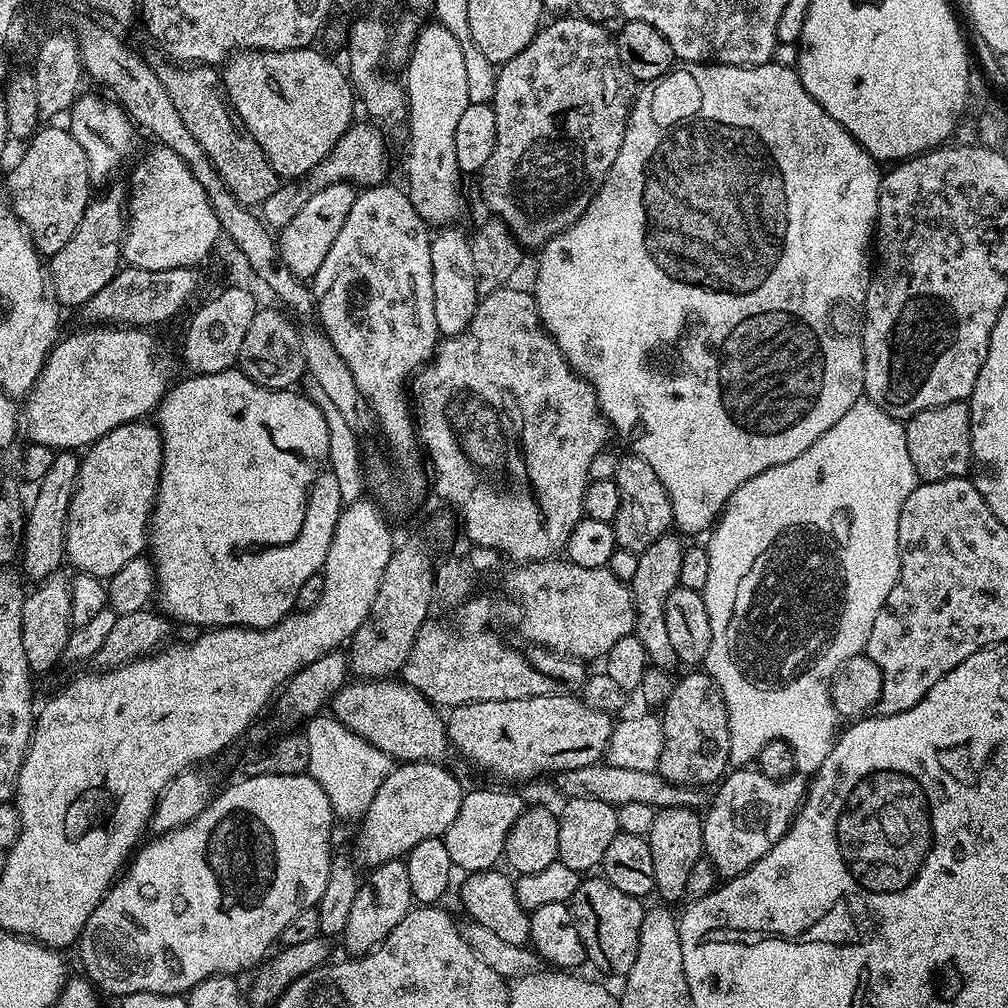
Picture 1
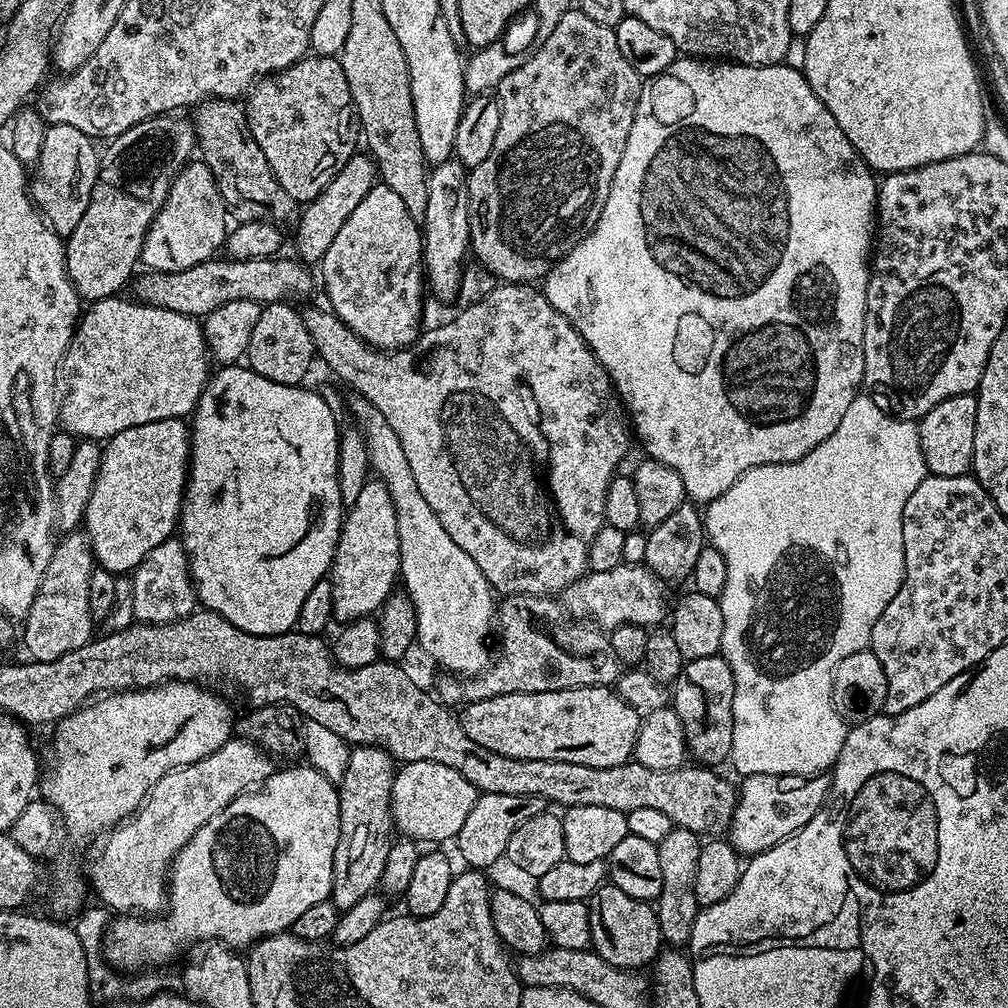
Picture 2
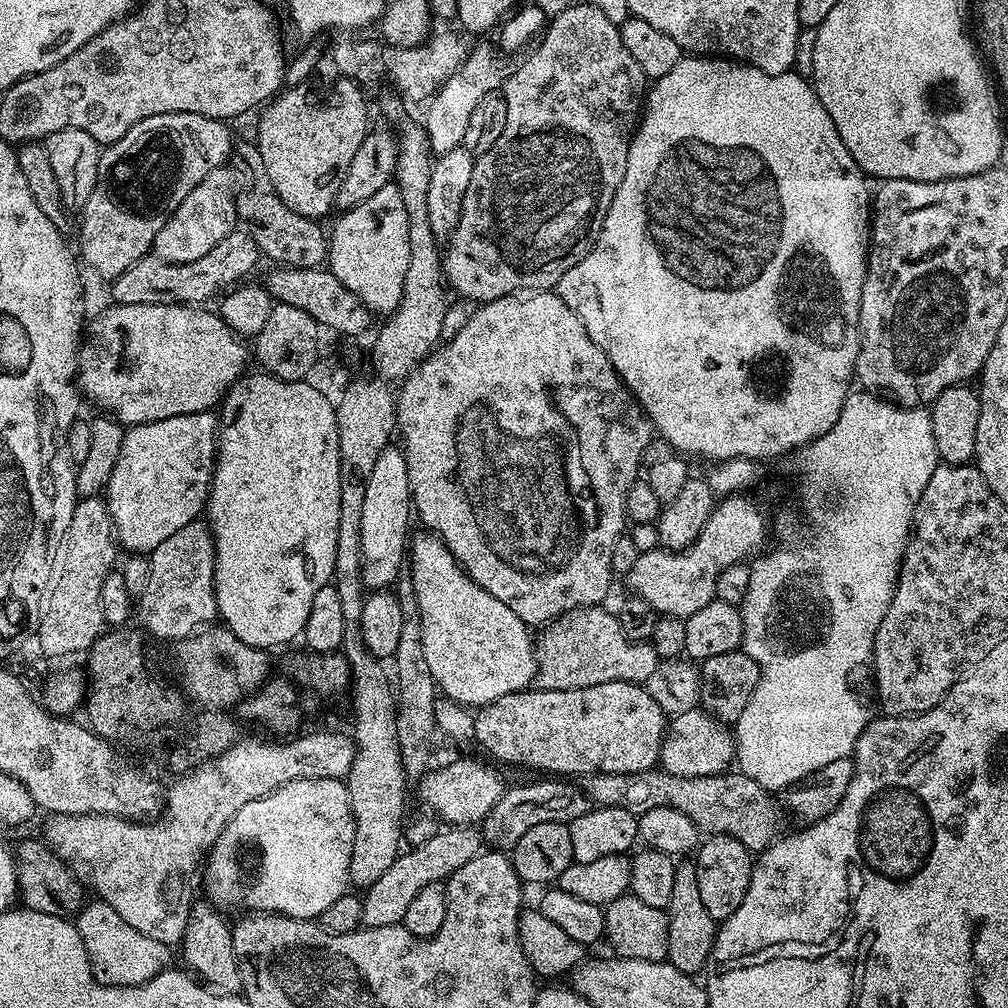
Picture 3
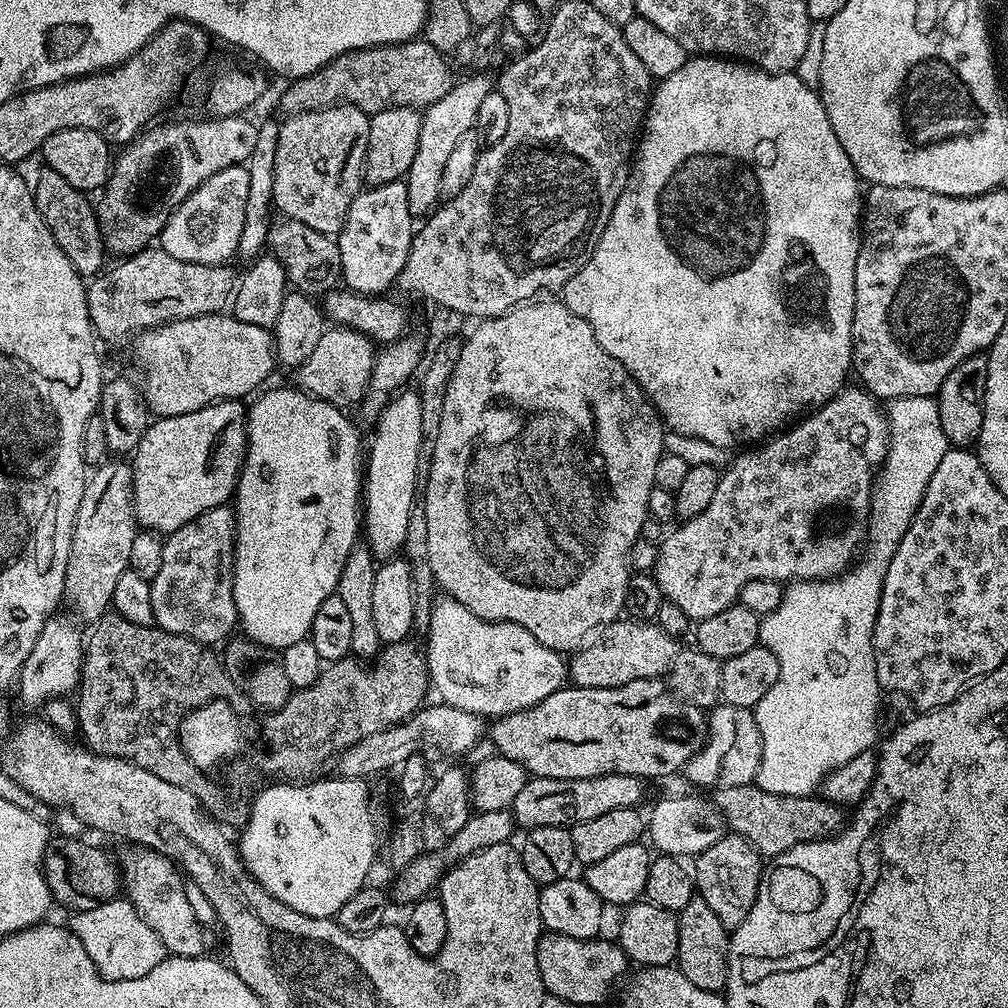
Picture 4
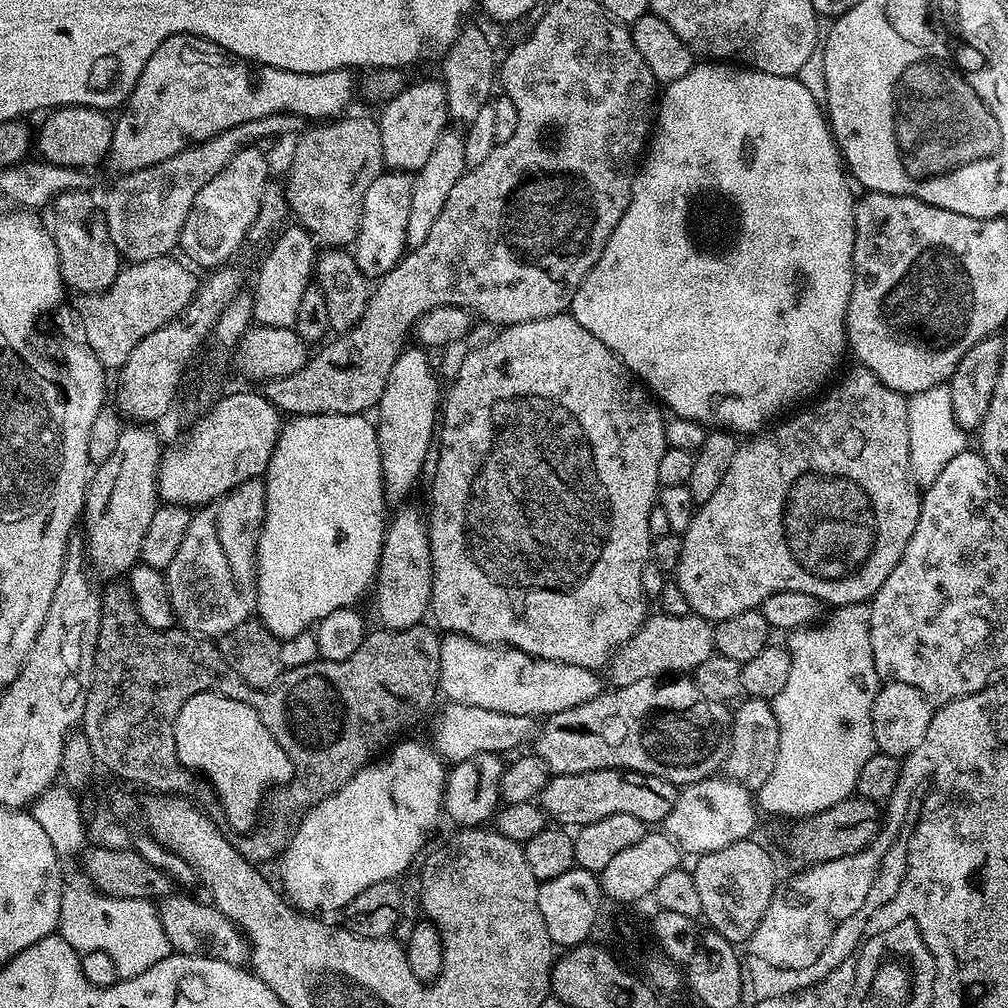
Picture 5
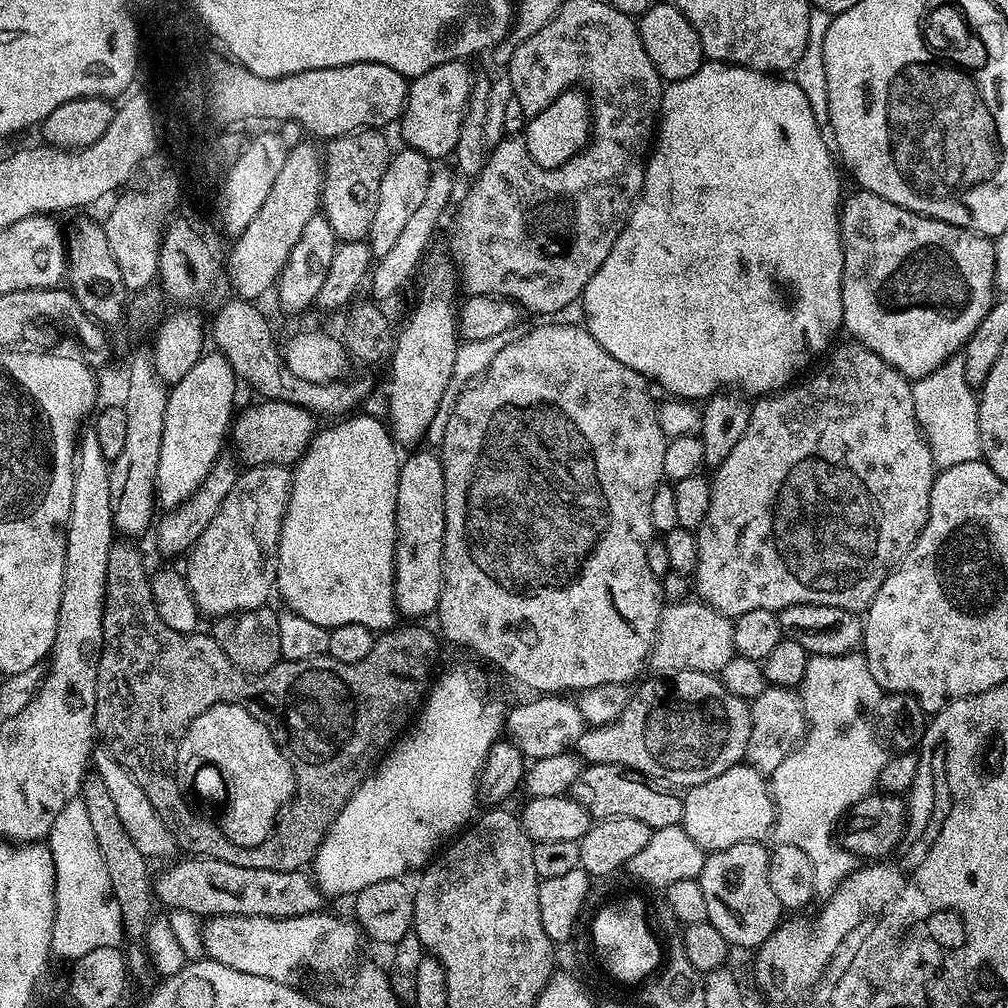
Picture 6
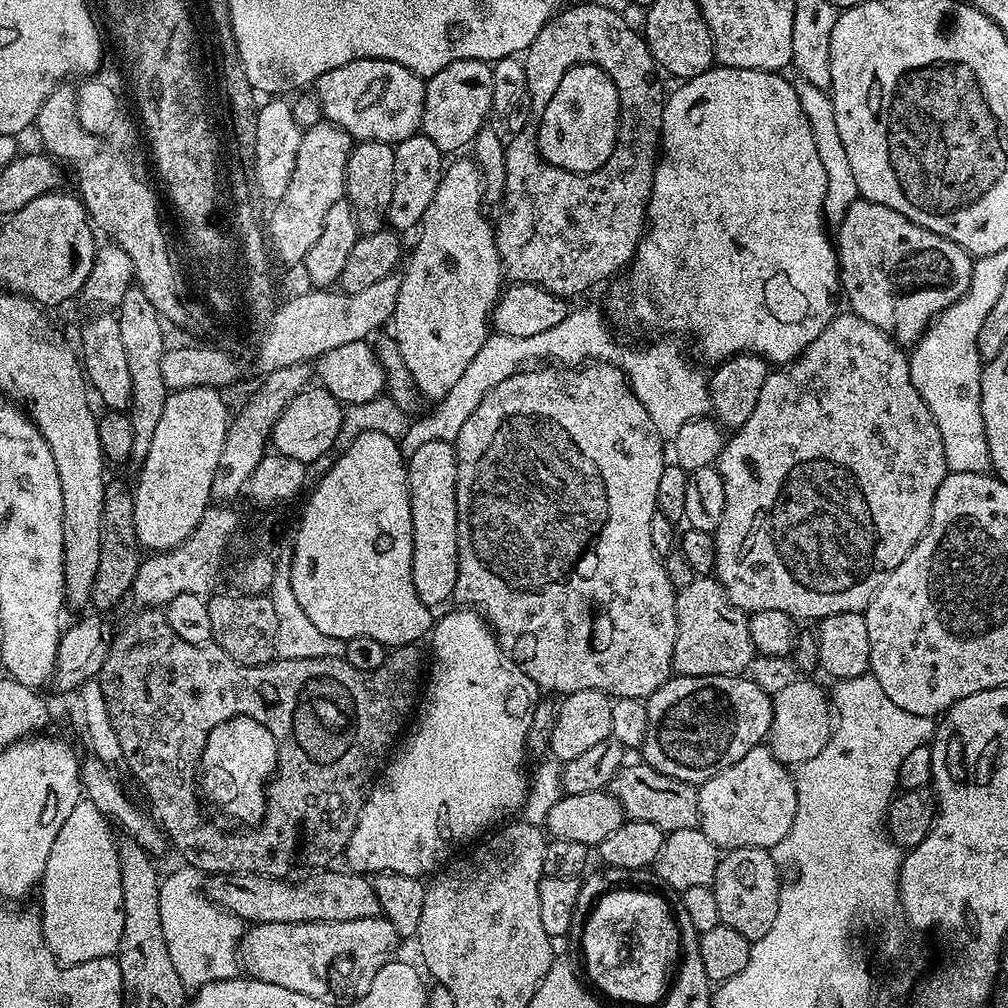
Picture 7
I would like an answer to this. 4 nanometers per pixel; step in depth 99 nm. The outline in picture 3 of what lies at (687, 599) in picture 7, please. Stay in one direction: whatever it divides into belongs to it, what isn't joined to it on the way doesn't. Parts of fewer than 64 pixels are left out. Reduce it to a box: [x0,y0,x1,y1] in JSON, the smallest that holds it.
[534,606,658,690]

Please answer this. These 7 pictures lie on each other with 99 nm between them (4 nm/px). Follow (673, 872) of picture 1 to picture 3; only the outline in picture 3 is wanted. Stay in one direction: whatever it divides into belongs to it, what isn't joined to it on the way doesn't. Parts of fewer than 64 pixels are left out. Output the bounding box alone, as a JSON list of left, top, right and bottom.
[666,863,718,977]

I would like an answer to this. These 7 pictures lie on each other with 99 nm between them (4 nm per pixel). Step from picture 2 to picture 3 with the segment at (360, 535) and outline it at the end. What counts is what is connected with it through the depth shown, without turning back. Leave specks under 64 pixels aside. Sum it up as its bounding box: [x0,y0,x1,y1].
[360,446,413,590]

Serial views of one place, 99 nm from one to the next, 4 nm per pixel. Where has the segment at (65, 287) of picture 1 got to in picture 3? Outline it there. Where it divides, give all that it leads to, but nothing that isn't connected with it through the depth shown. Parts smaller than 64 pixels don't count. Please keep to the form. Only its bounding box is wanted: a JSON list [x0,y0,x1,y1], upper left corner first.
[79,112,232,282]

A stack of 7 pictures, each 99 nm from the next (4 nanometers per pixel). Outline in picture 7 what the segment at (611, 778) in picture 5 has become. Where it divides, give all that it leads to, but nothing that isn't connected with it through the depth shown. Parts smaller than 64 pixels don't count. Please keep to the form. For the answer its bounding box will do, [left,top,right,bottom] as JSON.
[610,763,700,834]

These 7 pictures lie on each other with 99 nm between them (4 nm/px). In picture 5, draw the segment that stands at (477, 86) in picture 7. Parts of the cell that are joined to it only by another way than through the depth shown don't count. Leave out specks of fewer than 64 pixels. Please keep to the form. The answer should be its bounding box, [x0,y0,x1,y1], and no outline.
[378,78,450,172]

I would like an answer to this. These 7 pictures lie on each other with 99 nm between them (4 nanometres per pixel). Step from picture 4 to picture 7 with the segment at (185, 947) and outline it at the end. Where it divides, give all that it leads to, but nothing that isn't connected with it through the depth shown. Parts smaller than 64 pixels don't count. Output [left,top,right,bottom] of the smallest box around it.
[238,915,398,1000]

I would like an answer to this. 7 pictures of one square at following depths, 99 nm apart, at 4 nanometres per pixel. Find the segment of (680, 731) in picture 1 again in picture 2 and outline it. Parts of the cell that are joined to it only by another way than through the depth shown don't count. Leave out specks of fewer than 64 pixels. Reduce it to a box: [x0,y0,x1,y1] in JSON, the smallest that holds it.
[670,656,734,766]

